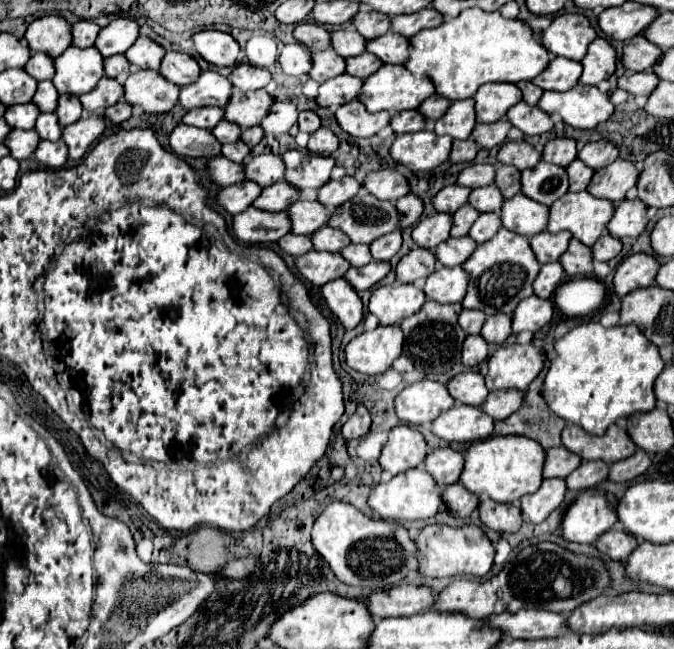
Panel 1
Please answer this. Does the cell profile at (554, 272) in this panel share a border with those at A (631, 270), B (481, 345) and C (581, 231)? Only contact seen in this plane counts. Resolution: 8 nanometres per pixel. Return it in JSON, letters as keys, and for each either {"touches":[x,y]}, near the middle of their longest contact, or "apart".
{"A":"apart","B":"apart","C":"apart"}

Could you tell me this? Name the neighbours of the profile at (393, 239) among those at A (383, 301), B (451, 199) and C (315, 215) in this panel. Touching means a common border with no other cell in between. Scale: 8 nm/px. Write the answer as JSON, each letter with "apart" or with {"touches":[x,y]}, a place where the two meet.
{"A":"apart","B":"apart","C":"apart"}

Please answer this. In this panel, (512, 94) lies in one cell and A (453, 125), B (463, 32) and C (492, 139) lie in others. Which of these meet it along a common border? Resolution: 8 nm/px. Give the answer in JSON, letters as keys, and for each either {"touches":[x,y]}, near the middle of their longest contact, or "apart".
{"A":{"touches":[475,110]},"B":{"touches":[493,81]},"C":{"touches":[491,122]}}

